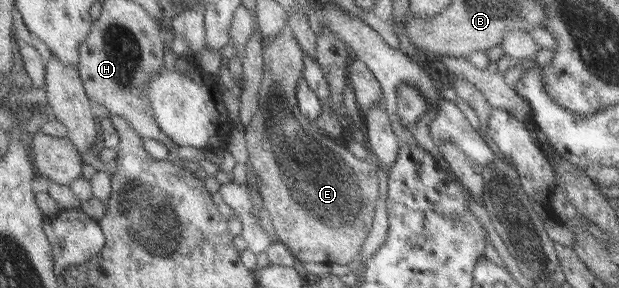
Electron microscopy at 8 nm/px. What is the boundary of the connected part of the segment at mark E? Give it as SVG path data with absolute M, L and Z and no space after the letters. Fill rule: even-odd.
M286 23L285 27L275 35L275 37L268 37L262 41L262 74L261 83L258 91L258 102L257 109L255 113L251 116L249 123L245 126L244 138L246 150L248 153L248 164L251 165L253 173L255 173L255 181L258 194L262 199L262 206L267 215L269 216L269 221L271 222L271 227L273 228L274 239L277 242L282 243L294 257L295 261L300 263L322 263L330 265L332 263L337 263L337 265L345 265L354 262L359 248L369 231L372 217L375 209L375 200L378 198L377 194L377 178L375 171L377 166L370 163L368 160L360 160L353 157L347 148L340 147L333 142L333 138L324 136L315 126L314 122L307 121L300 113L296 102L296 83L297 79L302 77L303 71L303 60L304 52L299 47L299 44L293 39L291 35L291 29Z

